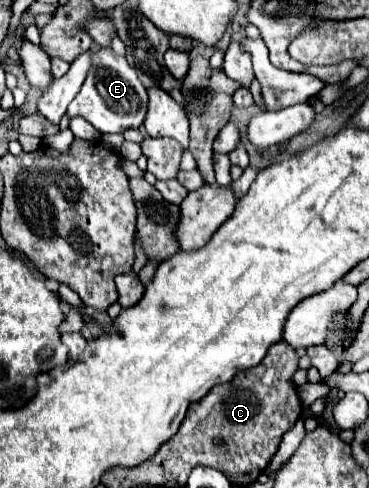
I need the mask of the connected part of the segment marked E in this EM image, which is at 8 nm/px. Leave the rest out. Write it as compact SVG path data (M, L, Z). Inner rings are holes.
M102 47L94 51L92 69L88 71L88 77L80 93L68 105L68 115L84 117L100 133L124 133L124 129L130 127L138 129L142 125L146 109L148 109L148 91L136 77L136 71L128 65L124 57L116 55L112 47Z

